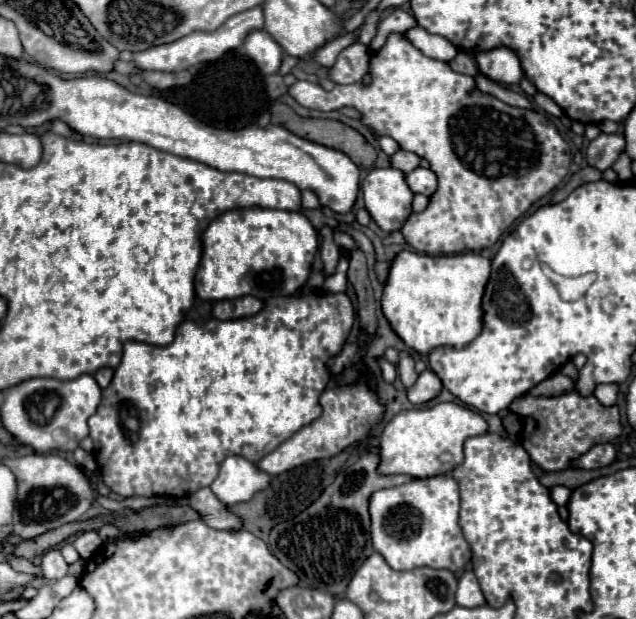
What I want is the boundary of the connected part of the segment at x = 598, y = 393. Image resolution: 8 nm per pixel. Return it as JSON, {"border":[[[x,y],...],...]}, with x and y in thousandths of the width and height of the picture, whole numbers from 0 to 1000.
{"border":[[[945,619],[936,625],[936,641],[948,651],[948,654],[964,654],[970,648],[970,635],[973,635],[973,622],[970,619]]]}

